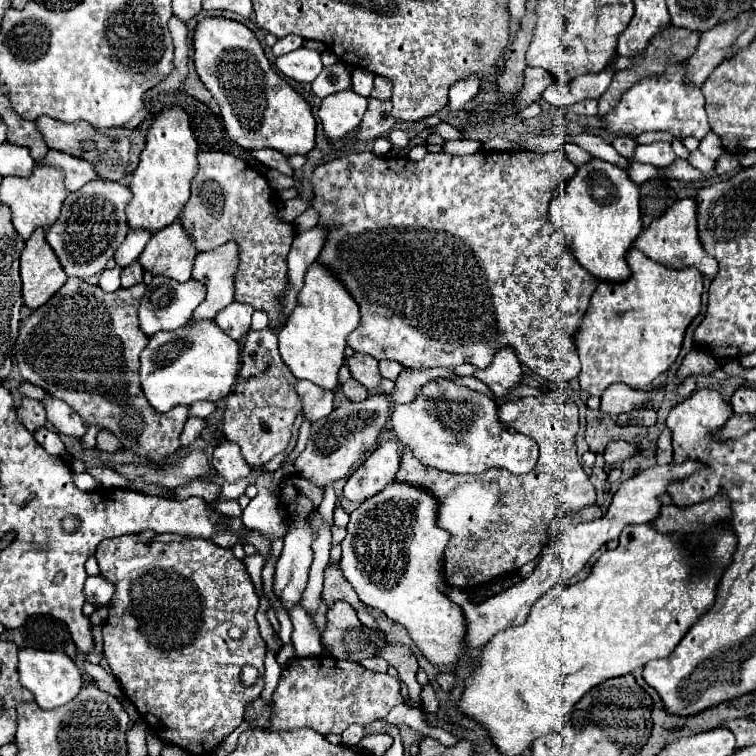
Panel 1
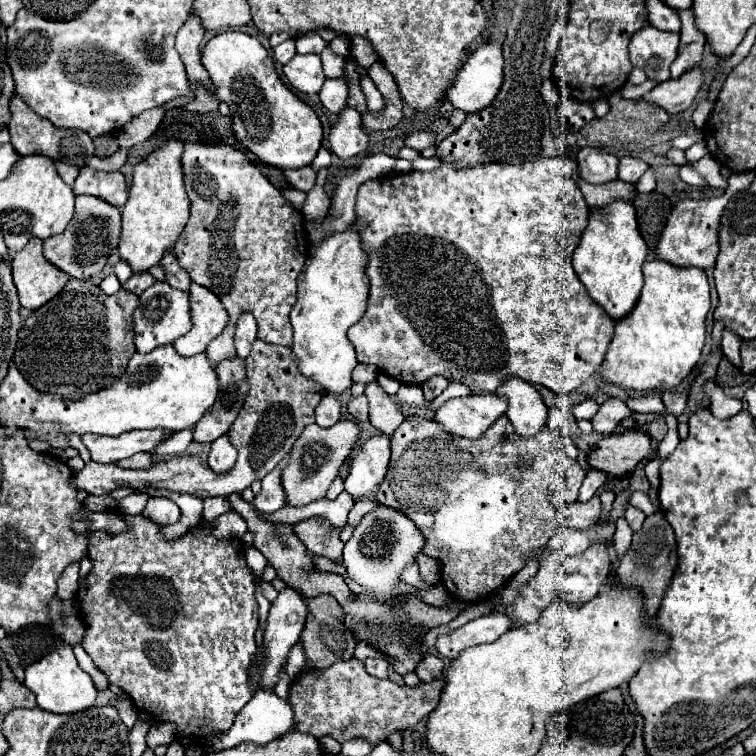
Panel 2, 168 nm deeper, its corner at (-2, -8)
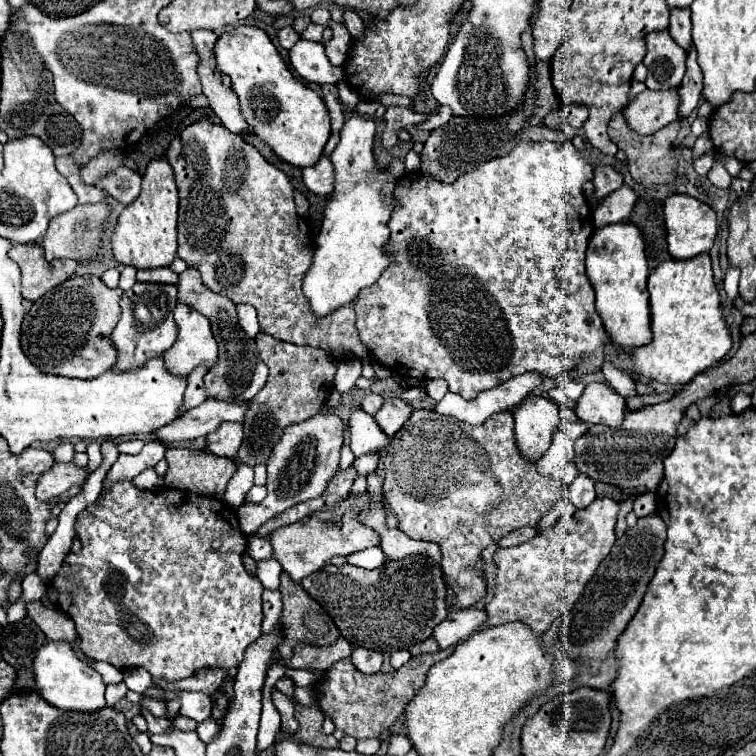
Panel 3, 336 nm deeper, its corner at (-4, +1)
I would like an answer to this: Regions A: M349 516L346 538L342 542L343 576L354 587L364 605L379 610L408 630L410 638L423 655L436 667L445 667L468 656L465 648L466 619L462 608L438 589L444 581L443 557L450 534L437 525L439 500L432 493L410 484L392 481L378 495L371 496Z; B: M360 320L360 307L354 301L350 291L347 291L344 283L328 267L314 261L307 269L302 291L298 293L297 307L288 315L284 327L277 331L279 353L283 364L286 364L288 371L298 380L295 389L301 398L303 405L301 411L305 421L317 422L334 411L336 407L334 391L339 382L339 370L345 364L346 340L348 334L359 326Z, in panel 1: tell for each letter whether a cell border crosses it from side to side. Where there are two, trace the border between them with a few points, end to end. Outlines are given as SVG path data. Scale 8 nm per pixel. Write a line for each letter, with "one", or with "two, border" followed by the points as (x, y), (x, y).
A: one
B: two, border (298, 380), (300, 378), (308, 379), (326, 390), (333, 391)

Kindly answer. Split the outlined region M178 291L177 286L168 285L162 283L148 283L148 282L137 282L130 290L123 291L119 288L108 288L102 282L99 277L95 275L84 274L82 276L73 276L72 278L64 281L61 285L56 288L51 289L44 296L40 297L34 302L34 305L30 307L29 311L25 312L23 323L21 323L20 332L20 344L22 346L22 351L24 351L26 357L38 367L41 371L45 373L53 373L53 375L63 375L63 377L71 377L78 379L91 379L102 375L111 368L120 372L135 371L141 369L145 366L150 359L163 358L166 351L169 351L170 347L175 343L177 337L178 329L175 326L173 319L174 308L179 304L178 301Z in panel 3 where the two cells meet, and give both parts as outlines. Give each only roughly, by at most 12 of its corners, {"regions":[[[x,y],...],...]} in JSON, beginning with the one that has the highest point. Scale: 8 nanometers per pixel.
{"regions":[[[73,276],[25,312],[22,351],[45,373],[113,368],[123,289]],[[177,286],[123,291],[113,370],[135,371],[175,343]]]}

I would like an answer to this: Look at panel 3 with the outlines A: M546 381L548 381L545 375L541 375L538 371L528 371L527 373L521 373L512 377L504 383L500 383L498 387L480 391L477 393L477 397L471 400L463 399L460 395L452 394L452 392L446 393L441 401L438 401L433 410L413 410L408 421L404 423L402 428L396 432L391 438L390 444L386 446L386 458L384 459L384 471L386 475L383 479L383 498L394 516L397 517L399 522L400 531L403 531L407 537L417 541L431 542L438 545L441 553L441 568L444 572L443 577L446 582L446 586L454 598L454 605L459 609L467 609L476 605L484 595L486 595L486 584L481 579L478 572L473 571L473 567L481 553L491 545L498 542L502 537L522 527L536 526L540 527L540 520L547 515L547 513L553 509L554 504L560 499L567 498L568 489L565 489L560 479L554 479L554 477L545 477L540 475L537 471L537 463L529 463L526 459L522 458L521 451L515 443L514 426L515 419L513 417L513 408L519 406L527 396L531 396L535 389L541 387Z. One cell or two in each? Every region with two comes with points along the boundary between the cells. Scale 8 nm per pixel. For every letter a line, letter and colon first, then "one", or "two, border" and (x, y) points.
A: two, border (433, 410), (470, 424), (480, 424), (499, 410), (511, 411)

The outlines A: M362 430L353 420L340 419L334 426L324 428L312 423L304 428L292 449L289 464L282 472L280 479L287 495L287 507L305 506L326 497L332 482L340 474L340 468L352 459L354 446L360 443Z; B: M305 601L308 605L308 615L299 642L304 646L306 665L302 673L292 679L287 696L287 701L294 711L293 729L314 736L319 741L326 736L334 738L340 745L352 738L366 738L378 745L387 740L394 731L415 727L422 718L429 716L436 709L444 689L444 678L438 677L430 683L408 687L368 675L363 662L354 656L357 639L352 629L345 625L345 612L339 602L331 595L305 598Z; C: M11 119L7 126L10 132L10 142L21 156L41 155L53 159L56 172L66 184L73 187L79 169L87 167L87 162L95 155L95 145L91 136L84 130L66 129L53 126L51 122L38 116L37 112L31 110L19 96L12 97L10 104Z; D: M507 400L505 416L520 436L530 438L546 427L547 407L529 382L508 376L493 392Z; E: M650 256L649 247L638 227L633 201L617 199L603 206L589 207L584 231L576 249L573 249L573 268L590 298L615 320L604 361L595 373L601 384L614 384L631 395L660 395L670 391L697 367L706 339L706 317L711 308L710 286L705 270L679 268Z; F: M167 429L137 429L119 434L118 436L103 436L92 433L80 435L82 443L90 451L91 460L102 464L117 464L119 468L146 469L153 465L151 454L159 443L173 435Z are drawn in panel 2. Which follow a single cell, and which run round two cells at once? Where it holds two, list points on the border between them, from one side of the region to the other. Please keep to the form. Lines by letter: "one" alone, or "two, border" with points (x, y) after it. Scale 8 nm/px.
A: one
B: two, border (354, 658), (336, 661), (326, 668), (314, 667), (305, 669)
C: two, border (53, 160), (63, 160), (78, 169)
D: one
E: two, border (650, 257), (641, 265), (642, 286), (635, 303), (627, 313), (615, 320)
F: two, border (151, 453), (139, 451), (114, 462)

